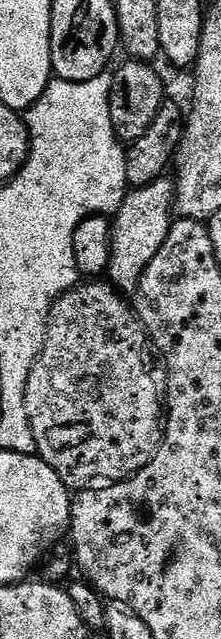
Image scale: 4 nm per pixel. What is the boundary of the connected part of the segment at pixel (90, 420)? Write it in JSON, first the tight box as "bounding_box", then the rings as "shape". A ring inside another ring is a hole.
{"bounding_box":[25,283,165,492],"shape":[[[80,283],[56,300],[47,319],[47,337],[43,343],[43,349],[29,374],[29,382],[25,390],[25,410],[29,414],[29,426],[33,430],[35,452],[39,458],[52,466],[53,470],[57,470],[63,484],[69,490],[75,492],[99,492],[100,489],[113,490],[118,488],[121,482],[127,482],[131,476],[135,476],[136,473],[141,471],[156,456],[159,452],[159,445],[163,443],[165,408],[161,403],[160,389],[159,392],[155,389],[155,380],[147,373],[147,364],[143,361],[143,344],[145,348],[148,343],[147,333],[144,332],[142,324],[139,323],[134,307],[128,301],[126,304],[123,301],[126,299],[116,292],[110,283],[102,283]],[[83,388],[103,388],[103,392],[91,392],[91,396],[87,396],[87,392],[83,392]],[[67,412],[79,412],[79,420],[75,420],[75,416],[71,416],[71,420],[67,420]]]}

